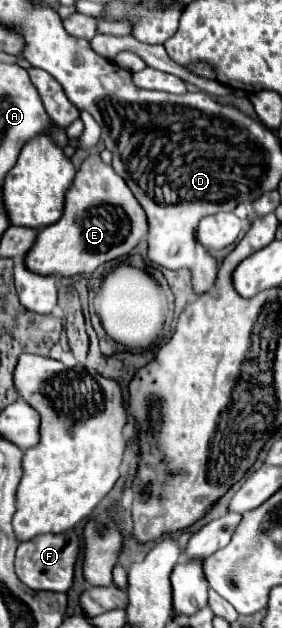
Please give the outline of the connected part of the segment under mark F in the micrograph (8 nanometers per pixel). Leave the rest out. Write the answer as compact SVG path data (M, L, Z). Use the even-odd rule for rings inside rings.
M68 529L66 533L60 533L60 535L44 533L44 535L32 537L30 541L22 541L18 545L16 575L30 589L66 593L74 583L74 565L76 565L78 553L80 553L80 535L74 529Z

